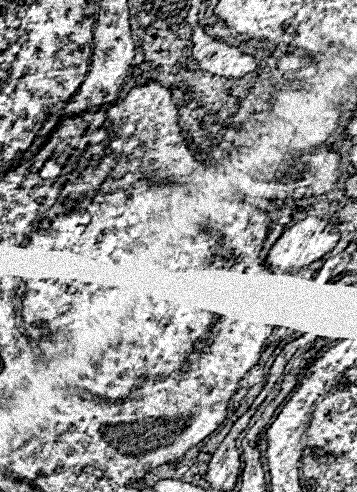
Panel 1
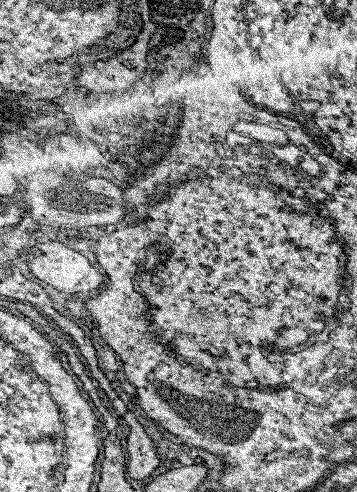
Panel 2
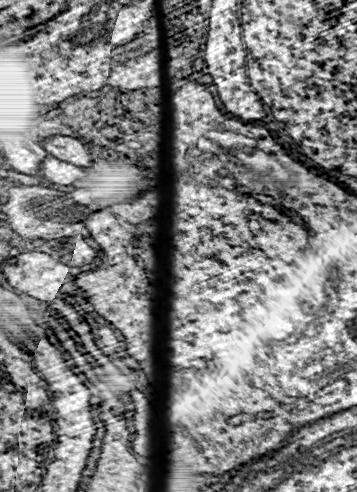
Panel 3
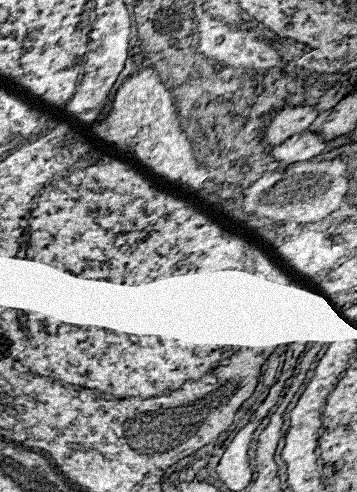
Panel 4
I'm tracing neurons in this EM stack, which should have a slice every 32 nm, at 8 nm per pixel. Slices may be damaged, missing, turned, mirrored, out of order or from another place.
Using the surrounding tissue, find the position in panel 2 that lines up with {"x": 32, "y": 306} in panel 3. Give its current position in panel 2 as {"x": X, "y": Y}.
{"x": 52, "y": 294}

